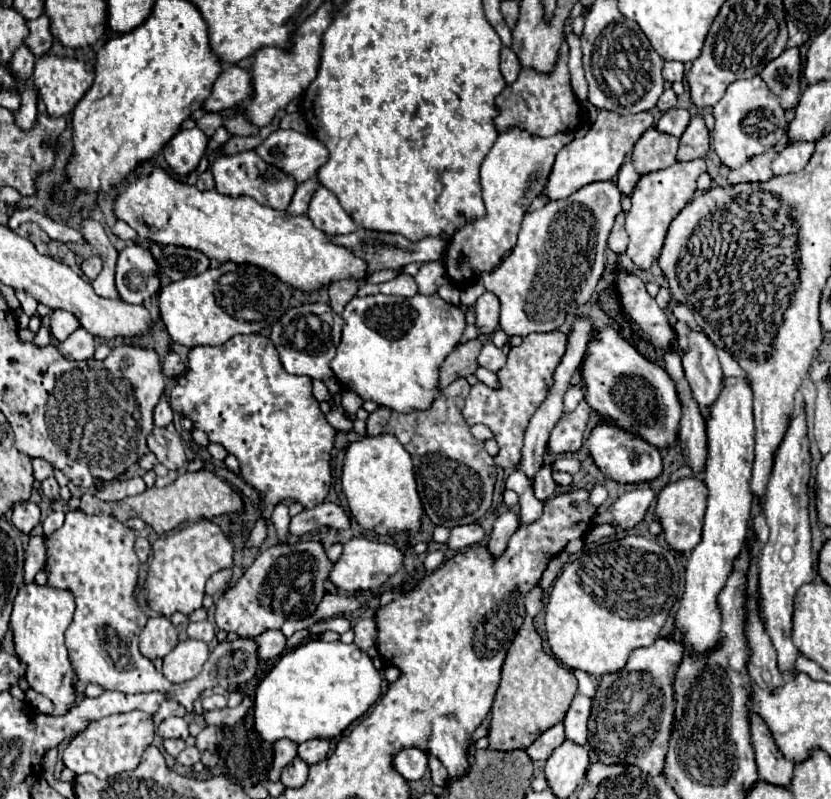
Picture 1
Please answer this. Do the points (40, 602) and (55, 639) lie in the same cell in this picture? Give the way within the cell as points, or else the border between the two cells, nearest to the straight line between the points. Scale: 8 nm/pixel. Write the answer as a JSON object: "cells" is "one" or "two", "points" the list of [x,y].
{"cells":"one","points":[[51,612]]}

